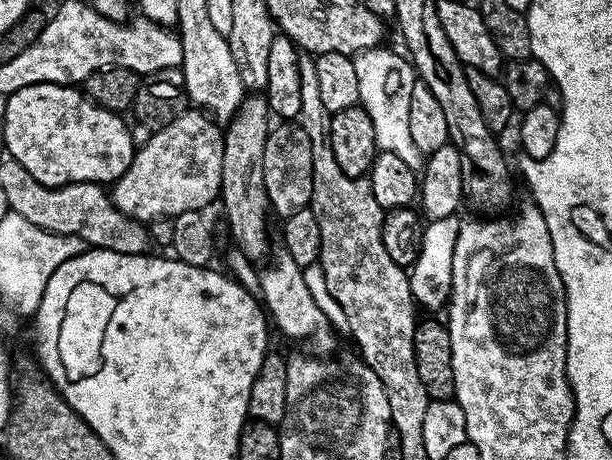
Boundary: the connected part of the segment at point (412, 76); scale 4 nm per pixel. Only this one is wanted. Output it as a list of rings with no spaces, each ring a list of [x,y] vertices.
[[[385,48],[362,49],[353,57],[355,76],[359,78],[360,104],[374,124],[378,150],[398,155],[403,163],[417,171],[425,162],[424,156],[412,142],[410,129],[411,92],[417,76],[412,64],[400,52],[392,53]]]

